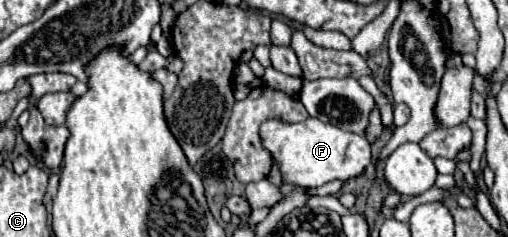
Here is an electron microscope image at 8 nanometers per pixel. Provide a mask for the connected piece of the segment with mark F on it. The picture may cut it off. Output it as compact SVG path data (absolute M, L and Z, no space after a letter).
M307 117L299 123L287 123L281 119L267 119L259 127L261 145L271 153L273 163L281 171L283 185L321 187L329 181L349 181L361 175L371 165L371 145L357 133L343 131L331 123L323 123L315 117Z

